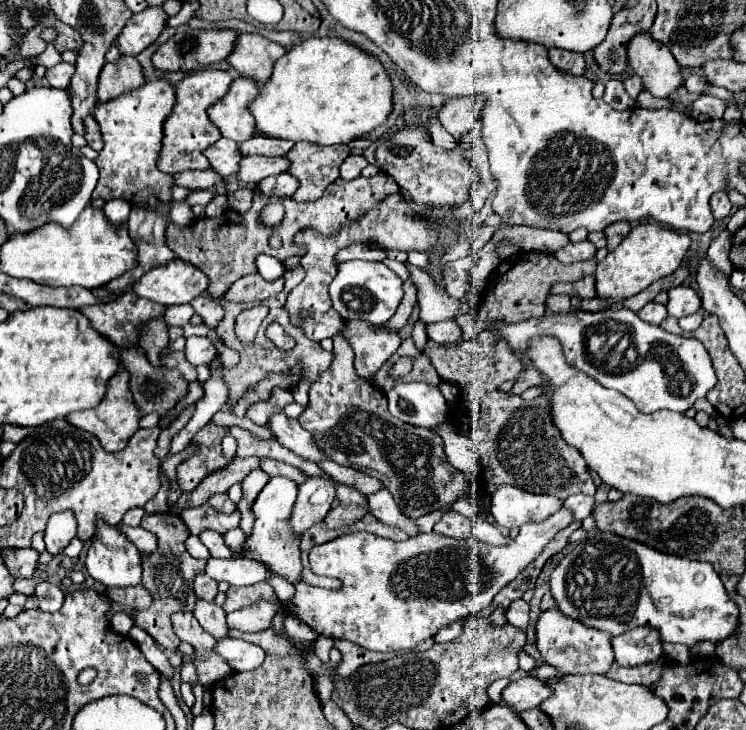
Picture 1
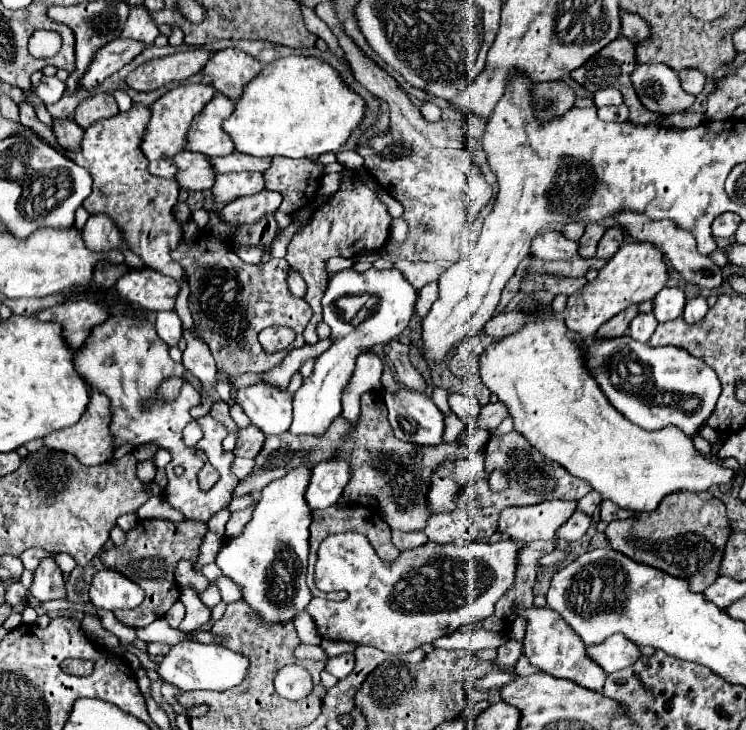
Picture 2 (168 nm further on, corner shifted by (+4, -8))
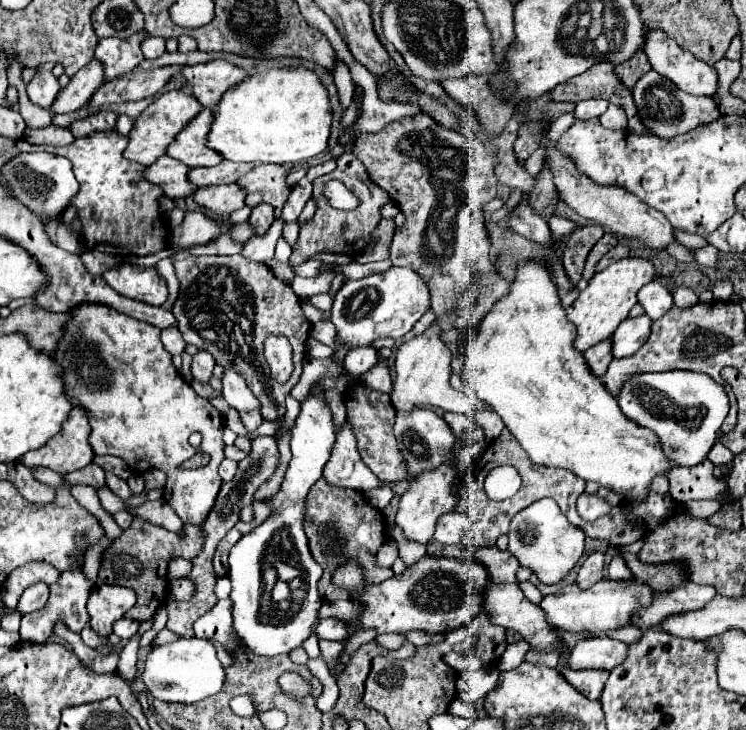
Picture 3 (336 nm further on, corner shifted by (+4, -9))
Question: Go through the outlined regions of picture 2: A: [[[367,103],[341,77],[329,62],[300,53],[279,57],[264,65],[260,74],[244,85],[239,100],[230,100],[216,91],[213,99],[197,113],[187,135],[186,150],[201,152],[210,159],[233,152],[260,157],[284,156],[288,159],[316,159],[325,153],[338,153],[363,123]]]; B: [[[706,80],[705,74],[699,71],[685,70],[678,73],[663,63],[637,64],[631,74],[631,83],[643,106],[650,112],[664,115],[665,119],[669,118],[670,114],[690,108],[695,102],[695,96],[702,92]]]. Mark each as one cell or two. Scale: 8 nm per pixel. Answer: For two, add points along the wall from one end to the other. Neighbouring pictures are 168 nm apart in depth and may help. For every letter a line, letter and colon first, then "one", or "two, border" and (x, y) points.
A: two, border (236, 101), (230, 114), (222, 124), (223, 130), (231, 139), (235, 150)
B: two, border (678, 73), (680, 86), (694, 96)

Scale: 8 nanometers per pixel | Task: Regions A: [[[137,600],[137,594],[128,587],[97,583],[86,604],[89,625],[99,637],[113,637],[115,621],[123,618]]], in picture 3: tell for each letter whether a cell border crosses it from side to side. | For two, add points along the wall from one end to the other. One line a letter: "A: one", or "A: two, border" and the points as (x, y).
A: one

